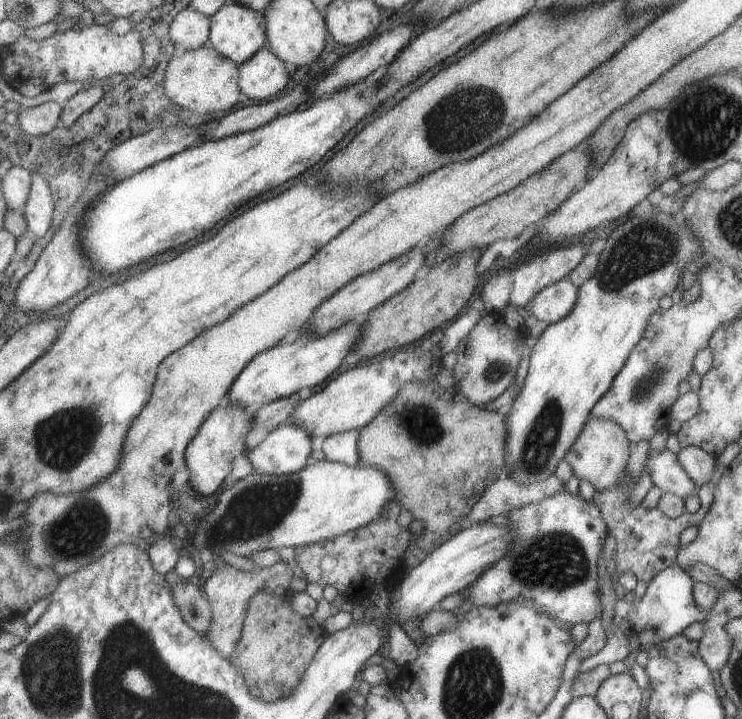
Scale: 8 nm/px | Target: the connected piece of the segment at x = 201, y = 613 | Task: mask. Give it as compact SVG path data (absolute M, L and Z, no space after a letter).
M191 582L172 584L173 596L176 597L177 606L181 608L185 622L201 635L209 634L213 620L213 606L209 603L203 588Z

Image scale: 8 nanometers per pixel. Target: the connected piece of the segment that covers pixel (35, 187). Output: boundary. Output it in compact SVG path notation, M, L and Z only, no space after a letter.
M32 173L32 179L32 189L23 213L28 220L29 230L33 230L37 236L43 238L53 226L55 202L53 202L51 186L41 173Z

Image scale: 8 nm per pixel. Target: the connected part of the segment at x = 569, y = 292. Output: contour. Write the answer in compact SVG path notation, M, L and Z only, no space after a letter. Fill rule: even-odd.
M569 278L557 280L541 288L527 305L538 321L549 325L561 320L571 312L577 300L577 287L569 282Z

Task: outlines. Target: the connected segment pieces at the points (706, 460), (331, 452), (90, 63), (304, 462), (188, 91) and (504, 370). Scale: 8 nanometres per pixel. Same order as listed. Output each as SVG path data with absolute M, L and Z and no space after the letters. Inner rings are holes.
M687 446L681 447L676 456L682 470L685 470L698 488L711 479L716 464L715 456L712 454L707 454L695 446Z
M361 429L329 436L323 444L328 460L347 464L351 467L361 465Z
M93 24L79 29L70 28L45 40L34 40L25 35L22 37L23 40L17 40L9 52L15 52L17 56L15 70L29 72L31 68L31 74L21 74L29 78L11 78L13 84L23 85L23 82L31 82L41 84L41 88L45 89L55 86L57 82L105 79L115 74L128 76L137 72L145 63L144 37L136 28L127 35L119 35L108 26ZM19 64L23 70L19 70Z
M291 421L270 431L250 453L256 473L286 475L299 472L311 463L313 438Z
M211 42L205 47L177 53L166 72L166 92L183 108L201 114L227 112L241 100L241 73L239 65L225 58Z
M499 311L485 312L454 349L456 364L453 366L453 387L467 401L487 410L489 404L511 384L515 368L518 368L519 361L530 347L530 343L525 344L525 340L519 338L521 330L509 330L503 320Z

